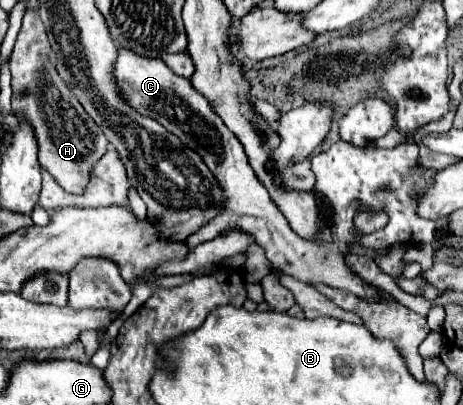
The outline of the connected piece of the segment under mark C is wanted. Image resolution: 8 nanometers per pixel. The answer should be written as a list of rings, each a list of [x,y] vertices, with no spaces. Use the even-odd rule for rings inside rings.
[[[126,48],[118,50],[114,76],[120,84],[126,102],[134,106],[140,114],[158,120],[168,132],[172,132],[182,142],[186,142],[186,146],[196,150],[206,162],[206,166],[212,170],[212,174],[218,178],[218,184],[224,188],[226,194],[224,212],[218,214],[212,222],[208,222],[202,230],[188,236],[186,238],[188,248],[198,246],[210,238],[216,238],[220,230],[226,226],[236,226],[250,232],[256,238],[256,242],[266,250],[266,258],[270,260],[270,264],[282,270],[284,274],[290,274],[306,284],[324,282],[328,286],[348,290],[364,300],[378,298],[378,292],[346,266],[346,262],[342,260],[342,252],[334,242],[332,230],[330,226],[326,226],[326,222],[322,224],[324,234],[322,242],[306,242],[304,238],[298,238],[294,230],[290,230],[290,224],[284,218],[284,214],[276,208],[276,204],[268,196],[268,190],[254,176],[242,144],[222,124],[222,120],[210,108],[208,100],[190,86],[190,80],[174,74],[160,58],[142,58]]]

